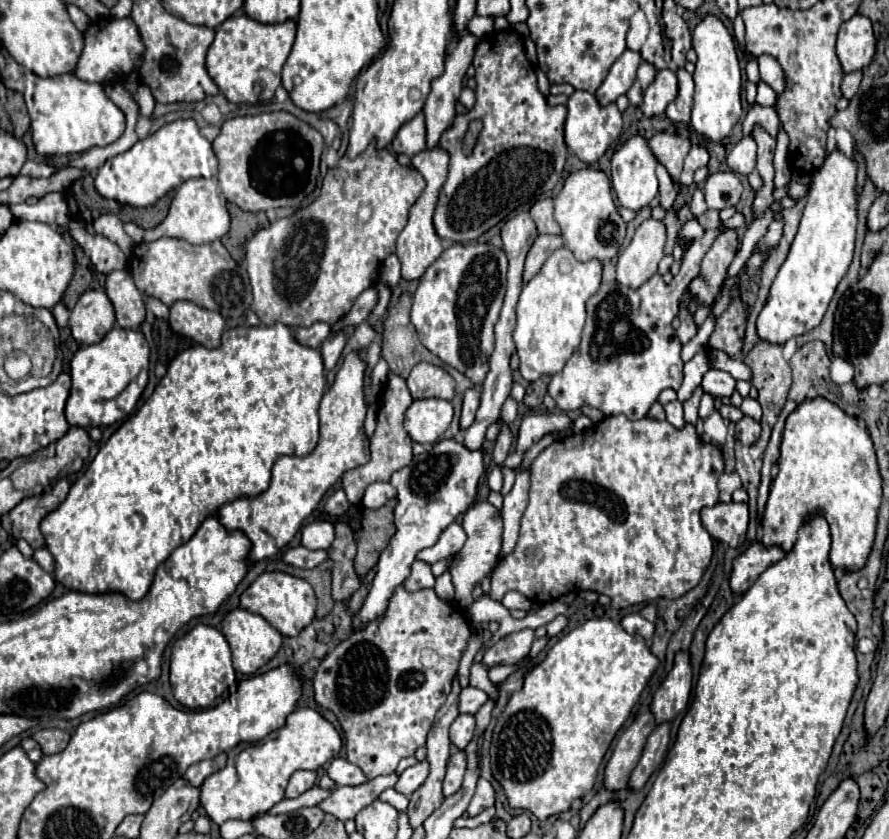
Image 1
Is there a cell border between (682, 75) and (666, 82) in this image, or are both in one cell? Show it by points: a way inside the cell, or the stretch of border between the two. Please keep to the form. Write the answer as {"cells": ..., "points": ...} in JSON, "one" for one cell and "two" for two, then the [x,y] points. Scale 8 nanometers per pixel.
{"cells":"two","points":[[665,114],[665,111],[667,110],[669,103],[672,103],[677,98],[678,95],[678,81],[676,76],[676,70]]}

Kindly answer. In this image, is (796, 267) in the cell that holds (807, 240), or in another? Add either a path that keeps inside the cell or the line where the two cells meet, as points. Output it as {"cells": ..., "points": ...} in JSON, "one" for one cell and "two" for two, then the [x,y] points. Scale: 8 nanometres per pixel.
{"cells":"one","points":[[799,252]]}

